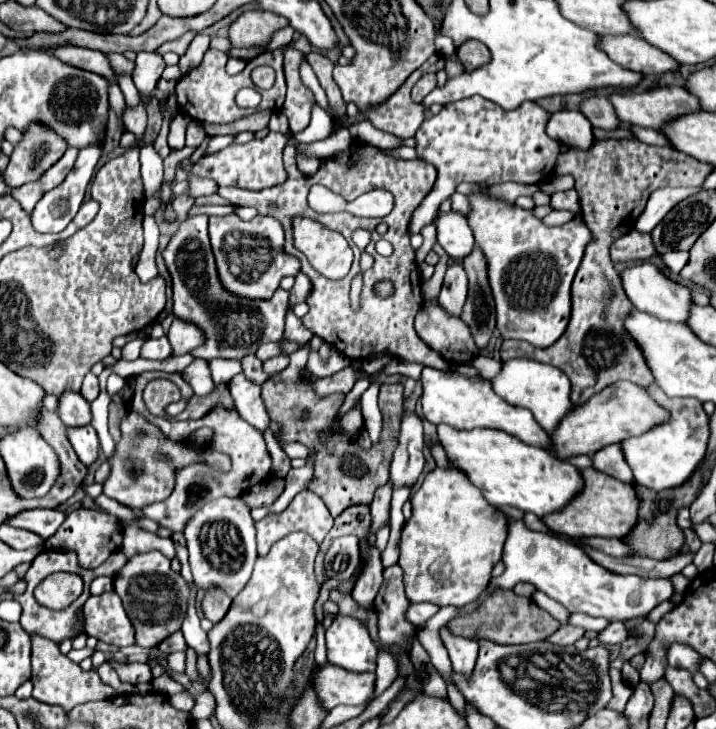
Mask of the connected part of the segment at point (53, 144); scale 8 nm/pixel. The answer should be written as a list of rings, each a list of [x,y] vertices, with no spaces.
[[[30,124],[10,154],[10,162],[2,174],[10,188],[38,180],[48,168],[52,168],[66,152],[62,136],[56,136],[46,124]]]

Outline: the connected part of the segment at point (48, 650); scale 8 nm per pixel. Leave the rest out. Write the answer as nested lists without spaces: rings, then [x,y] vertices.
[[[42,636],[32,638],[32,698],[44,702],[44,704],[58,704],[66,712],[70,712],[74,706],[94,700],[108,700],[116,696],[116,690],[112,686],[104,684],[96,670],[84,672],[78,664],[74,664],[68,656],[62,656],[58,646]]]

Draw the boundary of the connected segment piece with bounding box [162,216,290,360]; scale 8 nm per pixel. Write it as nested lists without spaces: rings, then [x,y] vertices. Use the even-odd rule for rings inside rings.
[[[208,216],[186,218],[164,248],[162,258],[172,276],[174,316],[196,322],[206,334],[206,342],[190,352],[194,358],[240,360],[248,352],[254,354],[260,344],[280,344],[284,338],[284,316],[288,312],[290,294],[282,288],[278,288],[270,300],[246,300],[228,294],[216,276],[216,264],[208,240]]]

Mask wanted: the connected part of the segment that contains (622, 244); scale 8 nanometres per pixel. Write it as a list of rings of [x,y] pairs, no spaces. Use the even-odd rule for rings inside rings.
[[[630,230],[628,234],[620,236],[612,248],[610,256],[612,262],[630,262],[630,260],[648,260],[656,254],[650,234],[642,234],[638,230]]]

